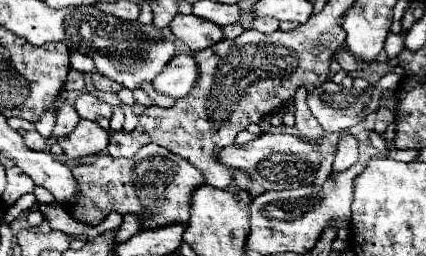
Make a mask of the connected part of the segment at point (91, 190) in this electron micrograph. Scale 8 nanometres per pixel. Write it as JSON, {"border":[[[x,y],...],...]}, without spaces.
{"border":[[[153,143],[141,147],[131,159],[99,155],[95,163],[75,165],[71,171],[79,185],[79,193],[75,203],[69,205],[69,215],[89,225],[99,225],[111,211],[121,215],[131,213],[131,209],[135,209],[131,201],[133,195],[143,195],[141,205],[137,205],[137,213],[141,211],[141,229],[185,223],[189,221],[189,193],[195,185],[203,183],[203,175],[193,165]]]}

